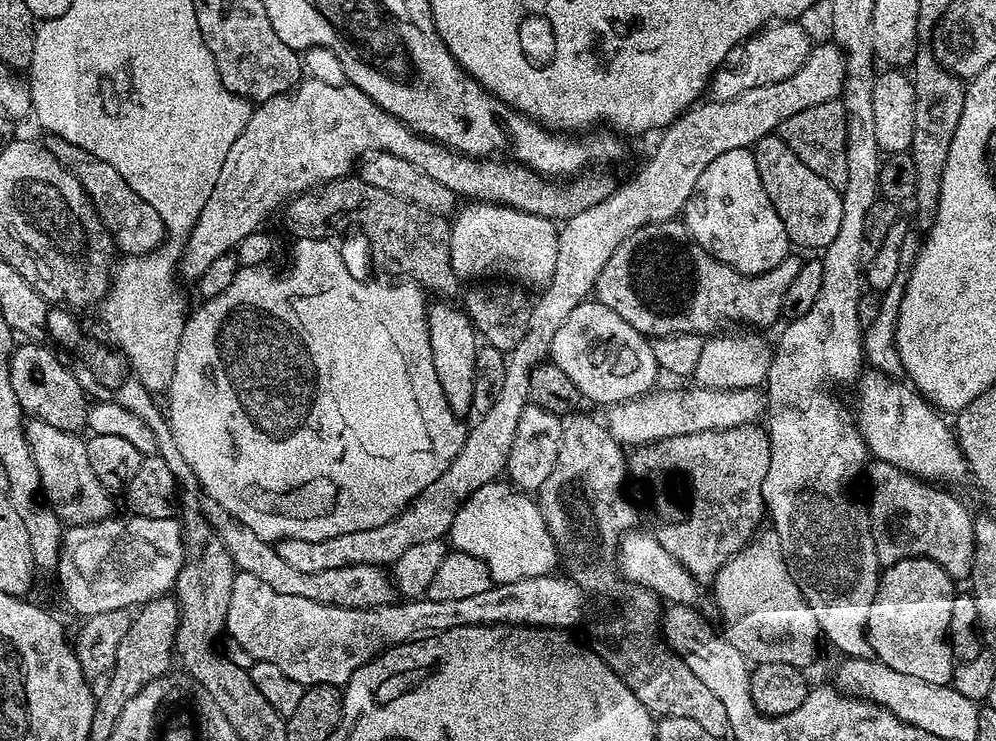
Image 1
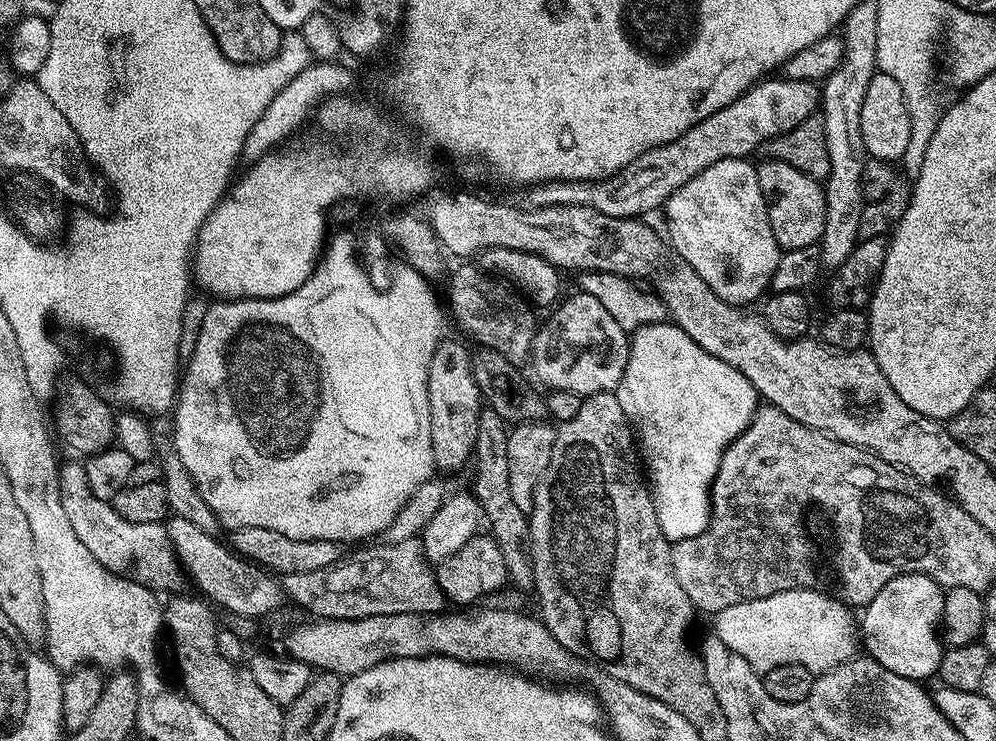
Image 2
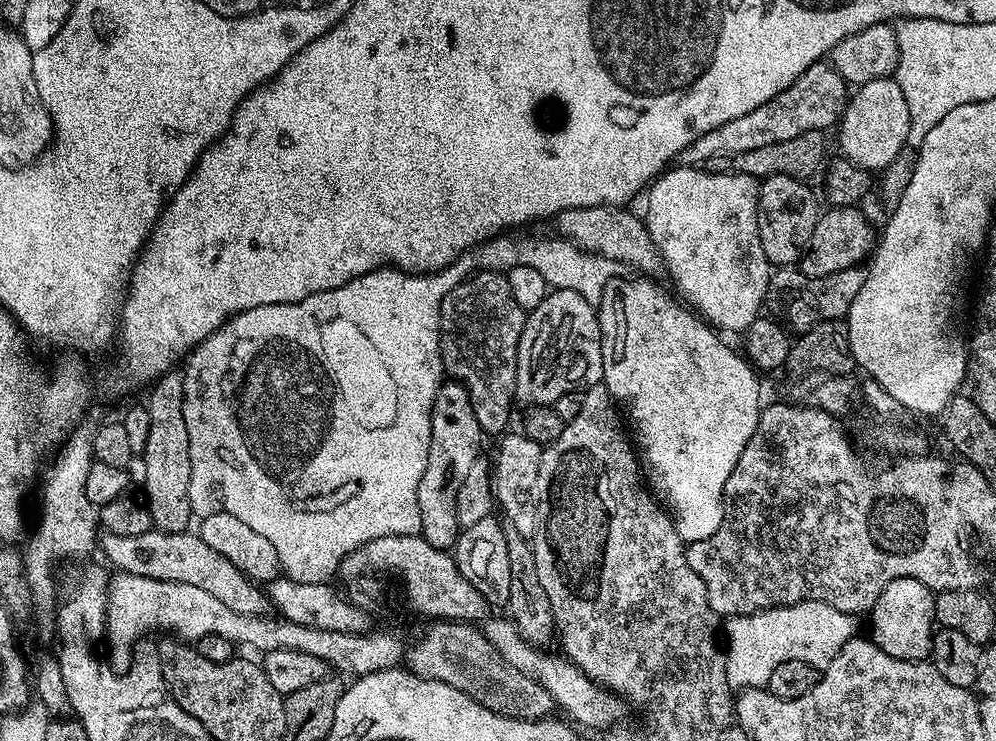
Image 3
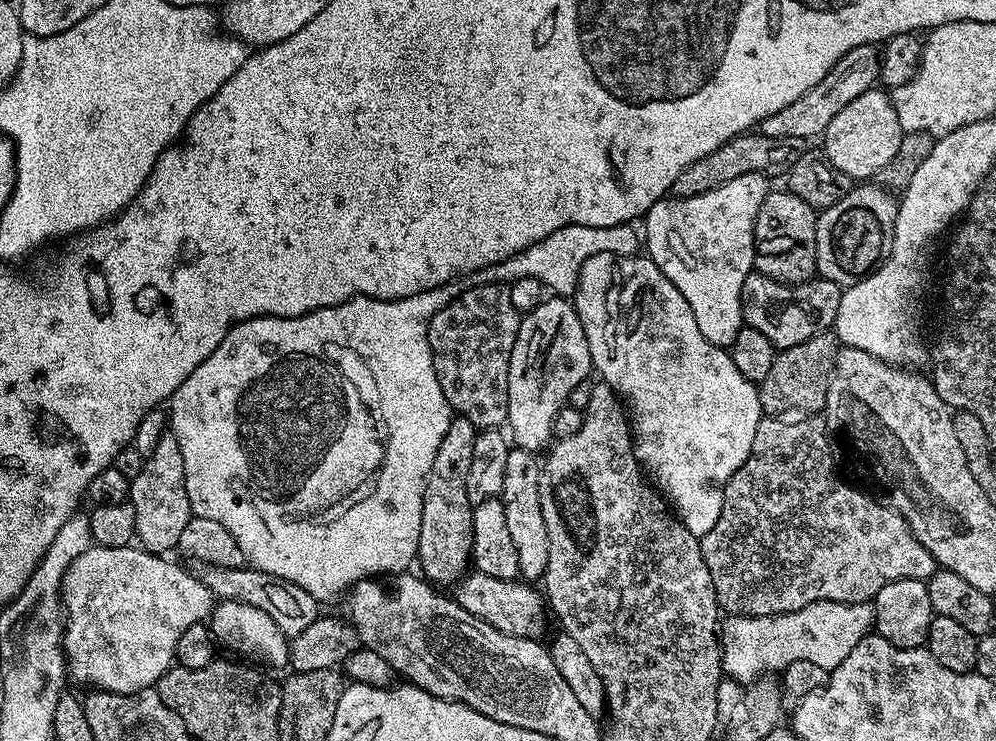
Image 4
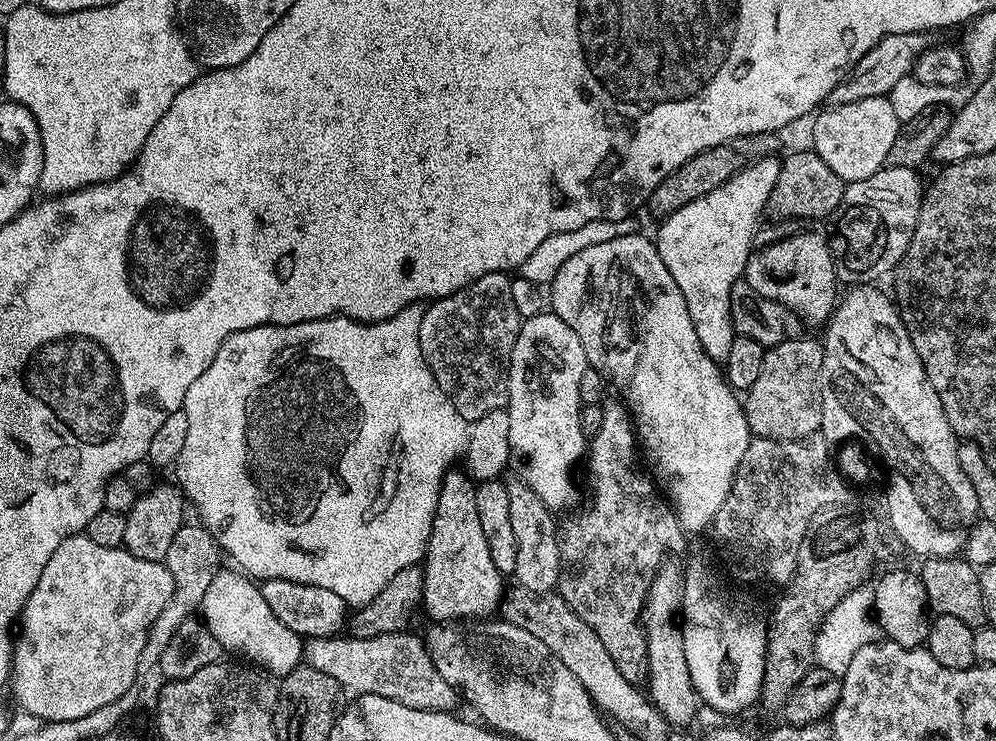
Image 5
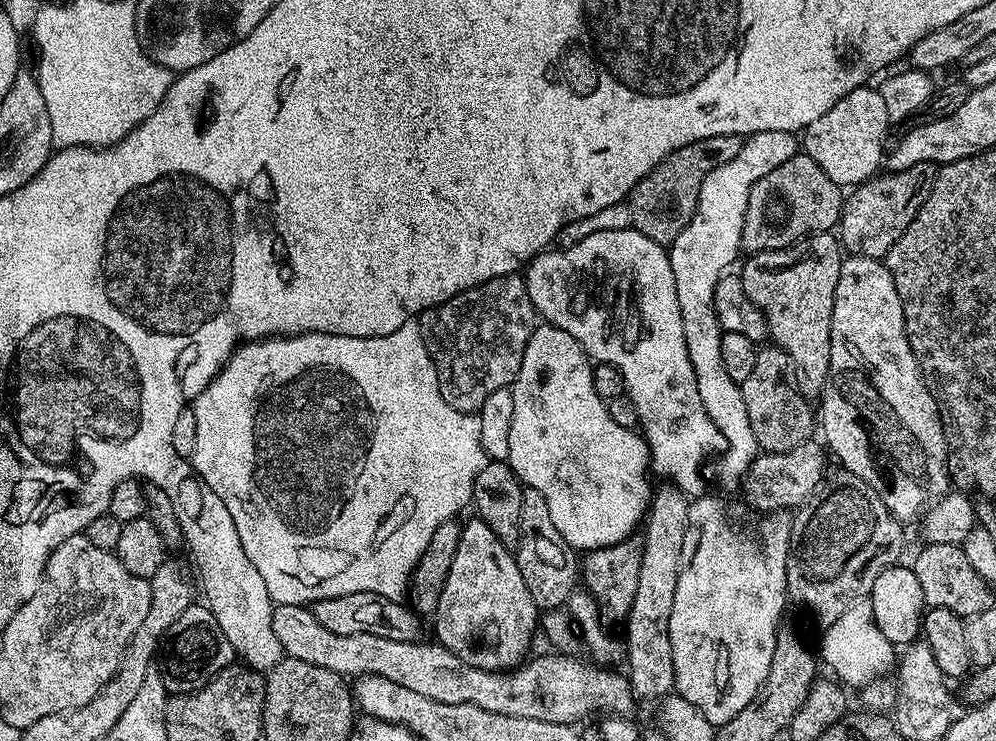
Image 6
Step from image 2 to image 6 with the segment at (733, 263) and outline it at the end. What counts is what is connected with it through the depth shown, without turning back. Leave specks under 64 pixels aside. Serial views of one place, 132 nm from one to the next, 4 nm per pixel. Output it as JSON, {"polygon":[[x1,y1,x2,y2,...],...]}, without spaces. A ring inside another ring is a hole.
{"polygon":[[786,130,753,132,730,162,706,174,698,194,696,213,667,249,674,270,674,286,678,290,678,310,682,310,682,334,686,334,686,352,690,354,690,366,694,366,698,395,702,397,702,406,706,406,706,414,710,414,710,422,714,422,725,438,726,448,716,460,720,460,716,464,716,480,724,488,739,489,743,485,745,474,757,458,758,445,746,414,746,402,742,402,740,386,730,378,726,366,722,366,724,332,716,317,716,287,720,277,731,269,728,267,735,262,736,255,741,255,742,226,754,182,766,178,770,170,778,170,782,162,790,162,797,154,797,133]]}

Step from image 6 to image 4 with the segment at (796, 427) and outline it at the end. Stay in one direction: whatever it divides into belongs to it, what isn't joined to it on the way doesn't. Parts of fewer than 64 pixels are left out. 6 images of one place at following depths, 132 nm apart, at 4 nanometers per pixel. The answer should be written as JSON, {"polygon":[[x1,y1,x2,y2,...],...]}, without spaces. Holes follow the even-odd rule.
{"polygon":[[831,331,819,332,806,342,798,342,798,346,781,348,774,358,774,366,766,373,766,378,759,381,760,410,769,416,783,417,785,414,816,414,826,402,826,394,832,377,832,367,836,365,838,341]]}

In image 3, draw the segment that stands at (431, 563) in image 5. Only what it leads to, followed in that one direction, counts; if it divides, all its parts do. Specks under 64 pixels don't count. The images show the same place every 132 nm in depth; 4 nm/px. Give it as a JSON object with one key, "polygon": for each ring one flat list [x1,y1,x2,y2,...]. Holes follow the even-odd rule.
{"polygon":[[448,378,441,383,432,407,430,422,430,454,426,458,426,470,422,470,422,482,418,482,418,514,422,518,420,535,430,546,451,549,462,529,458,522,456,491,462,487,470,466,481,459,482,433,478,418,474,418,474,406,466,386]]}

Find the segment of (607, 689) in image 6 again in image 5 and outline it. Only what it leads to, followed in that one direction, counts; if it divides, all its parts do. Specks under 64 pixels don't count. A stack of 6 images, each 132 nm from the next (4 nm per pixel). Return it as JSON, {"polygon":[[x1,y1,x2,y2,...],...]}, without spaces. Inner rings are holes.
{"polygon":[[407,631,391,632,374,638,358,638,351,634,337,634,334,636,313,636,304,645,303,663,314,670,322,670,339,682,345,693,352,692,356,696,378,694,382,698,390,698,394,702,402,702,402,706,410,706,414,710,427,712,452,712,455,709,458,693,434,666,432,656,428,653,427,643,416,636,408,636]]}

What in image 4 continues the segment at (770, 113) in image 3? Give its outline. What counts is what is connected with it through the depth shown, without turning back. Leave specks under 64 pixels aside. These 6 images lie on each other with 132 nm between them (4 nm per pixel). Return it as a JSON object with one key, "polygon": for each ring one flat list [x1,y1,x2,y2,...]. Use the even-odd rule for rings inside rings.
{"polygon":[[863,44,858,46,854,50,850,50,850,54,843,56,828,71,826,78,822,78,822,82,818,82,818,86,810,86,810,90,806,90,806,94,802,94,802,98,790,102,790,106,778,110,778,114,770,114,770,118,760,121,758,125,759,135,778,138,779,140,798,138,803,141,807,141,808,136,819,137,826,130,826,126,830,126,831,120,849,102,854,102,854,98,858,98,858,94,868,91,879,81,879,78,880,52,877,45]]}

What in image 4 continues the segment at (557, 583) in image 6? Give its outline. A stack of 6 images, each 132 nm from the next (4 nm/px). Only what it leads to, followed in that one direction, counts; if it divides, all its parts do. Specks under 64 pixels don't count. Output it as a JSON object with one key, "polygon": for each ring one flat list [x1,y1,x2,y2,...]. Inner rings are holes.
{"polygon":[[509,447,506,454,506,478,502,482,499,499,504,503,506,510,506,527,510,530,510,538,514,538,514,546,518,549,518,566,520,576,525,581,536,582,543,577,546,562,550,558,550,538,546,534,546,518,542,518,542,502,540,501,540,473,542,460,536,452,525,448]]}

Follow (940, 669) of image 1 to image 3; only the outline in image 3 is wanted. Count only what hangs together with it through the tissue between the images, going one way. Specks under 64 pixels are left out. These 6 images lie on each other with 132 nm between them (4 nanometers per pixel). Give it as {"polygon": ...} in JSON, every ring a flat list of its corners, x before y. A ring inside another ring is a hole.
{"polygon":[[894,578,872,607,872,632,870,639,892,658,903,660,928,660,932,654,932,637,936,624,936,597,932,589,921,580]]}

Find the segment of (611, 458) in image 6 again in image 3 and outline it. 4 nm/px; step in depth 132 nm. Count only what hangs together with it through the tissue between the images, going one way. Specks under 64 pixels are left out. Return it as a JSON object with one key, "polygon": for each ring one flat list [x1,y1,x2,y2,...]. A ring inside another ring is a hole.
{"polygon":[[557,288,555,290,549,291,547,298,542,302,542,306,538,306,533,312,527,313,524,329,522,330,522,338,518,342,518,362,516,363,516,400,522,402,525,400,525,405,533,406,533,405,555,405,556,400,558,398,562,398,562,394,566,394,567,392,575,392,577,390,583,390,585,388,590,388,594,384,599,384,604,379,604,371,602,370,602,334,600,333,600,318,597,312,597,309,590,302,586,302,586,298,582,298,582,294,578,294,574,290,562,290,561,288]]}

